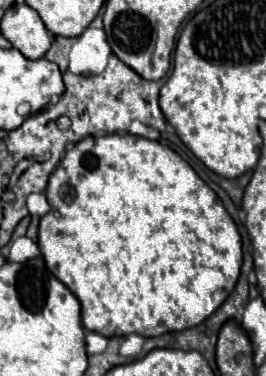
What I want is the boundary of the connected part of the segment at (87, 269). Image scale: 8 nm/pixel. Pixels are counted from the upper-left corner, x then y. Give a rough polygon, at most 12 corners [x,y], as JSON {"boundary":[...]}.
{"boundary":[[86,137],[38,247],[106,337],[196,327],[242,241],[170,147]]}

